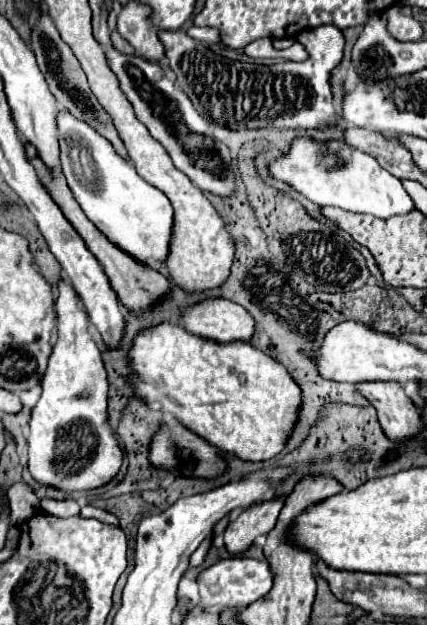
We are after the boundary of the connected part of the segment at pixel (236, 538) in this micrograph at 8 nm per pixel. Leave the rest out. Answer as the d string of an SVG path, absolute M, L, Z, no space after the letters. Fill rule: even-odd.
M284 496L262 500L260 504L244 508L236 520L230 520L224 530L224 544L230 554L240 554L254 542L256 536L270 532L276 526L276 512L282 508Z

